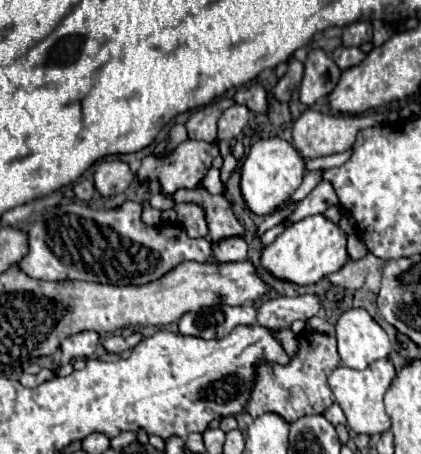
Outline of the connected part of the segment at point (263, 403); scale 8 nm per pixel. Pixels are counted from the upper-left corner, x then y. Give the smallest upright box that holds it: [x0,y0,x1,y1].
[245,330,341,422]

